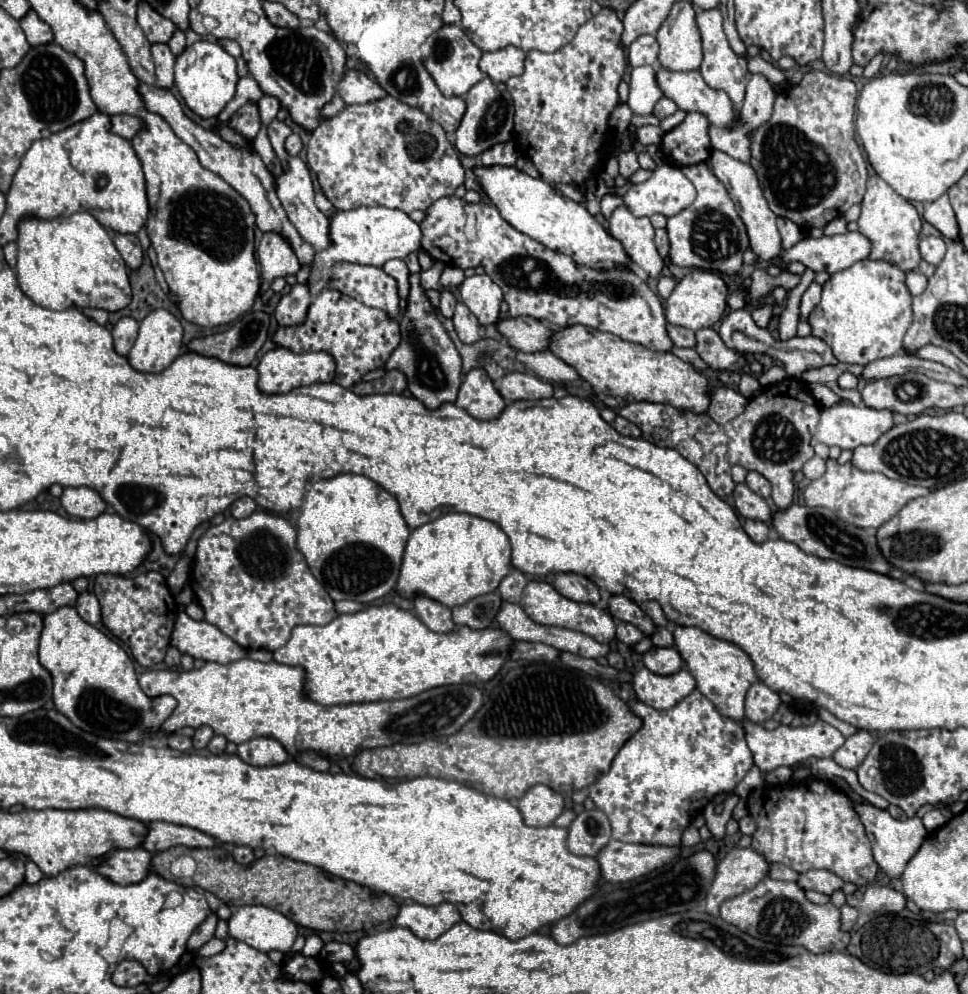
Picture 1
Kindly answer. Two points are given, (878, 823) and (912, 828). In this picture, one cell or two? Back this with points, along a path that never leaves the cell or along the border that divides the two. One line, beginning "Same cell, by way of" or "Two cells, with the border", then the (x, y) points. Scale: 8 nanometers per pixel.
Same cell, by way of (895, 824)

